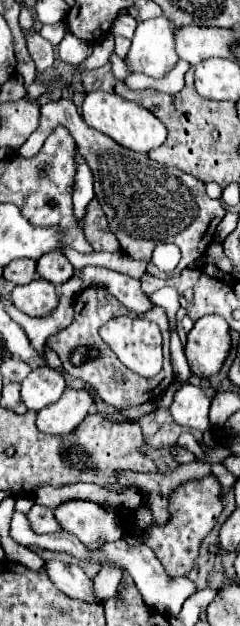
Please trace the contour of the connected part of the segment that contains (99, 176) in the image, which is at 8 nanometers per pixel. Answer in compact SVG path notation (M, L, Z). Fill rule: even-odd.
M58 99L50 101L42 107L40 127L26 139L26 143L18 149L22 157L34 157L52 127L66 127L78 145L78 155L84 157L92 175L94 175L94 191L96 199L100 201L110 231L118 237L122 245L122 253L132 259L146 259L150 261L152 251L160 243L174 243L182 251L182 259L172 273L160 271L156 265L148 263L148 273L160 279L168 279L170 275L180 275L182 269L192 263L200 261L208 249L208 245L216 237L216 225L224 217L224 207L220 199L210 199L204 191L204 183L180 169L170 169L166 165L154 163L144 153L134 153L100 131L94 131L84 123L78 115L76 105L72 99Z

